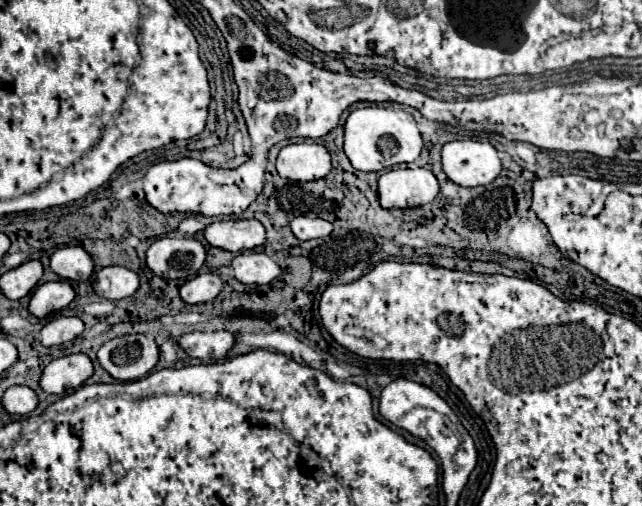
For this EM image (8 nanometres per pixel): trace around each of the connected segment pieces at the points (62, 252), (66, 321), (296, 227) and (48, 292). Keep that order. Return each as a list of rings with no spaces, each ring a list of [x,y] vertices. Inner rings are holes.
[[[80,245],[60,247],[50,257],[50,269],[62,279],[86,281],[94,271],[94,263],[92,257]]]
[[[56,317],[50,323],[46,323],[40,331],[40,343],[44,347],[60,345],[66,341],[72,341],[78,337],[84,329],[84,323],[78,317]]]
[[[296,217],[290,223],[292,233],[300,239],[300,241],[308,241],[308,239],[316,239],[316,237],[326,237],[332,233],[332,223],[324,221],[324,219],[310,219],[310,217]]]
[[[50,281],[44,285],[38,285],[36,291],[32,293],[28,311],[38,317],[44,319],[50,313],[62,311],[72,299],[74,299],[74,289],[70,287],[68,281]]]

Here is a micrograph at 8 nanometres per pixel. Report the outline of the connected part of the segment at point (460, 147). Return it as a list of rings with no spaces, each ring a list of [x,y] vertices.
[[[450,141],[442,147],[442,169],[456,185],[484,186],[500,175],[500,157],[490,143]]]

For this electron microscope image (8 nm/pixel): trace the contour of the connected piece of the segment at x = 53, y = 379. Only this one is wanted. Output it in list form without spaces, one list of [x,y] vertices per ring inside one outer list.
[[[68,355],[54,359],[42,373],[42,389],[46,393],[66,393],[70,389],[78,389],[88,377],[92,377],[94,365],[88,355]]]

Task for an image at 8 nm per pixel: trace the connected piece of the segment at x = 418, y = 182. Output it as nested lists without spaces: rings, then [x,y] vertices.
[[[398,167],[378,179],[378,199],[384,209],[406,209],[430,203],[438,195],[438,179],[420,167]]]

